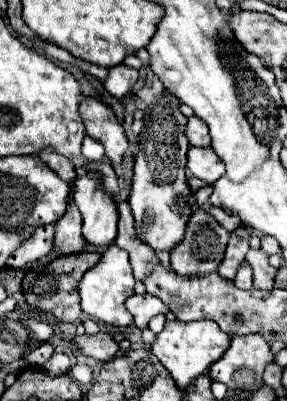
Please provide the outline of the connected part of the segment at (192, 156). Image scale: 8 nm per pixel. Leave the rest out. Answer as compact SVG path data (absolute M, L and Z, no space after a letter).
M191 146L187 152L187 170L207 184L213 184L225 172L223 162L215 156L211 146L207 148Z

